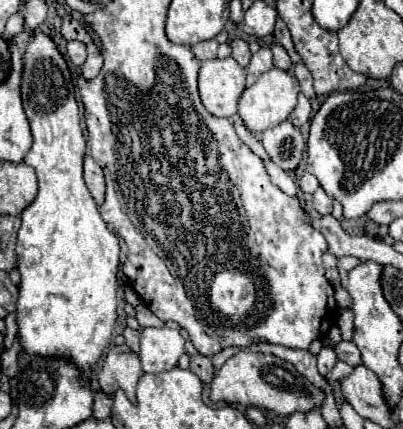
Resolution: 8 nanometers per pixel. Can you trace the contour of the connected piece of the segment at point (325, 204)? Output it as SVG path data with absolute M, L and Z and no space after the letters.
M319 187L319 189L313 193L313 209L315 209L319 215L327 215L327 213L331 213L331 207L333 207L333 199Z

